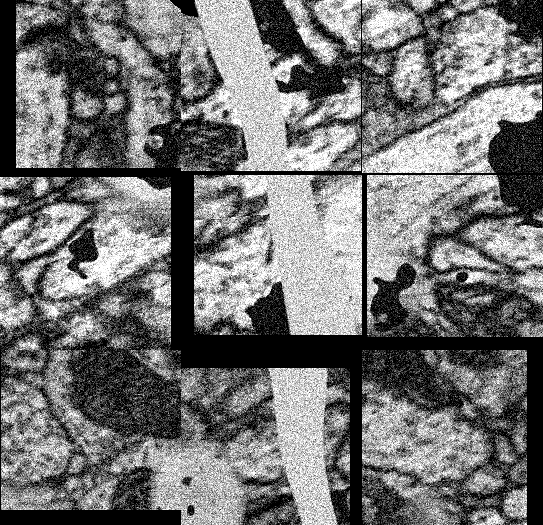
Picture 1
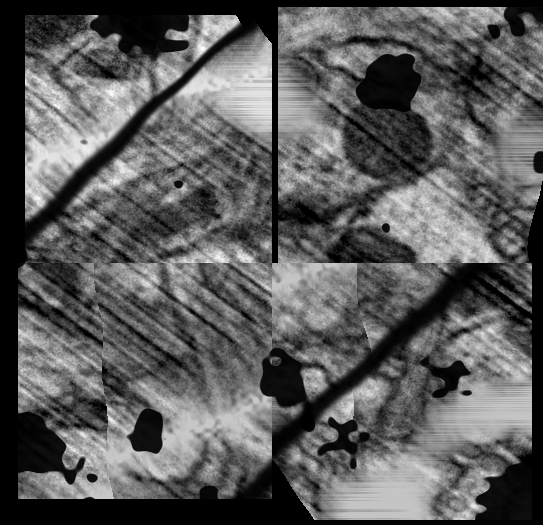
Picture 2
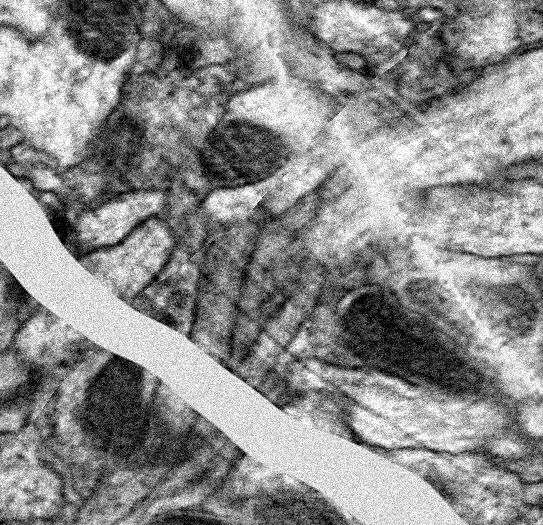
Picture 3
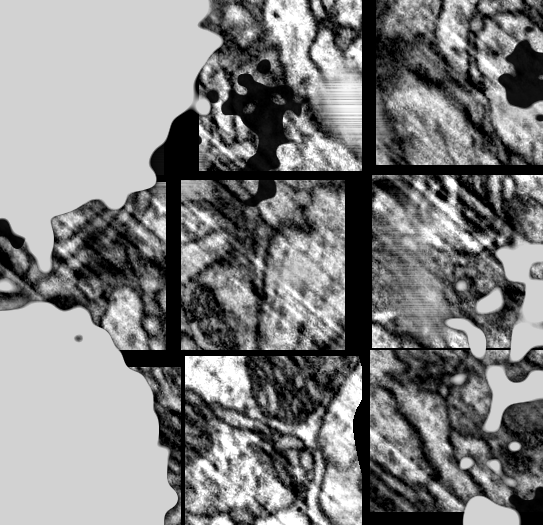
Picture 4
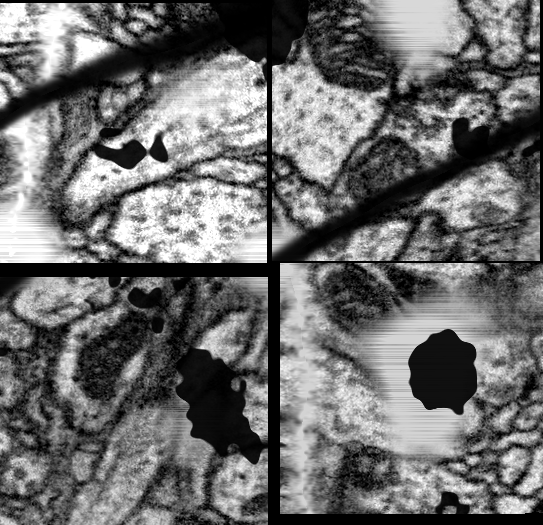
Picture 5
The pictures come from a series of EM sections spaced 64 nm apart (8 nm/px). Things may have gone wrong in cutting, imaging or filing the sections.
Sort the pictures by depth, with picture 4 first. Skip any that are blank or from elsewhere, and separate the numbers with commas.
4, 2, 5, 3, 1

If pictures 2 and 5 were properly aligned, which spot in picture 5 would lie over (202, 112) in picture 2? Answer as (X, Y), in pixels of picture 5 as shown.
(141, 456)

